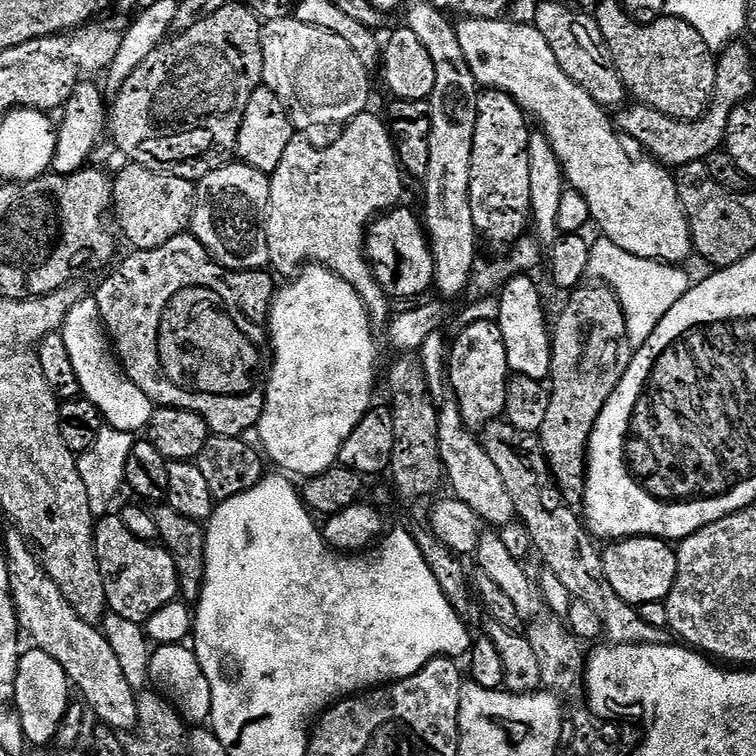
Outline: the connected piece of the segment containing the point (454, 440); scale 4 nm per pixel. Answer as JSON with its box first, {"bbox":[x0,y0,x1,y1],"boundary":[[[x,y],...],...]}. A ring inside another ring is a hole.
{"bbox":[438,399,517,525],"boundary":[[[441,399],[438,404],[438,450],[444,463],[447,487],[452,487],[451,495],[466,502],[466,506],[470,506],[470,510],[474,510],[474,514],[485,525],[513,523],[517,519],[514,502],[506,490],[506,482],[502,482],[502,474],[498,474],[498,466],[494,466],[494,461],[486,454],[481,437],[464,424],[462,410],[456,399],[447,399]]]}

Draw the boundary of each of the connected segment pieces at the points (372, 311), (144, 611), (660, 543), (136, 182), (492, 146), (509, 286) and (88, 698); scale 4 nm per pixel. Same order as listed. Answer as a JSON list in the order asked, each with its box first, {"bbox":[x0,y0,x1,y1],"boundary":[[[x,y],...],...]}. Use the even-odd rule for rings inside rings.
[{"bbox":[268,110,405,326],"boundary":[[[365,110],[353,118],[353,120],[349,120],[347,124],[343,125],[341,132],[344,133],[333,144],[328,144],[325,148],[315,148],[310,141],[300,140],[300,138],[294,138],[290,142],[290,146],[286,146],[286,154],[282,154],[282,162],[278,162],[276,169],[270,173],[270,202],[268,203],[268,245],[270,246],[270,258],[268,262],[271,271],[277,277],[279,277],[278,275],[289,275],[288,277],[291,277],[293,275],[292,268],[297,267],[296,269],[299,269],[301,266],[307,264],[330,269],[331,272],[338,274],[346,282],[350,282],[350,286],[354,286],[354,290],[360,295],[362,302],[366,306],[368,317],[371,318],[373,325],[380,326],[380,324],[385,323],[384,325],[387,325],[389,323],[393,312],[391,306],[388,305],[388,300],[390,301],[389,293],[384,291],[384,285],[376,277],[376,273],[372,270],[372,265],[368,262],[366,255],[366,233],[369,231],[372,221],[377,216],[397,207],[401,203],[400,191],[404,188],[403,178],[405,179],[405,177],[402,175],[397,141],[392,139],[392,133],[387,123],[381,117],[379,120],[378,117],[371,116],[370,113],[371,111]]]},{"bbox":[95,514,180,626],"boundary":[[[107,514],[95,521],[96,557],[106,586],[111,615],[144,626],[152,615],[180,596],[180,575],[168,549],[130,534],[119,515]]]},{"bbox":[602,536,678,606],"boundary":[[[630,536],[627,540],[609,543],[602,555],[606,582],[614,586],[614,594],[618,594],[622,602],[639,606],[646,602],[667,601],[678,574],[676,548],[669,541],[658,536]]]},{"bbox":[113,163,196,251],"boundary":[[[127,163],[113,177],[113,213],[117,227],[135,251],[158,249],[170,239],[183,235],[190,227],[196,209],[195,183],[150,170],[141,164]]]},{"bbox":[470,89,532,250],"boundary":[[[487,89],[480,95],[478,102],[478,122],[474,130],[474,150],[470,158],[470,210],[474,214],[476,235],[492,248],[508,250],[516,241],[529,231],[532,219],[530,200],[530,150],[529,138],[531,129],[528,128],[527,113],[521,110],[508,94],[502,91]]]},{"bbox":[499,274,552,381],"boundary":[[[517,274],[499,289],[502,342],[506,342],[506,362],[509,373],[547,381],[552,375],[552,333],[544,318],[544,300],[540,288],[528,274]]]},{"bbox":[3,528,138,734],"boundary":[[[15,528],[9,529],[3,551],[7,554],[7,572],[10,574],[12,601],[15,604],[16,617],[19,620],[21,631],[32,638],[33,644],[39,651],[50,654],[56,662],[62,666],[62,670],[68,676],[69,681],[82,692],[81,699],[86,706],[98,716],[101,723],[117,731],[120,734],[133,733],[138,727],[137,691],[134,691],[124,675],[118,656],[111,646],[110,639],[105,633],[93,624],[84,622],[78,616],[78,612],[66,601],[65,595],[54,584],[54,580],[45,572],[35,549],[28,543],[23,535]]]}]

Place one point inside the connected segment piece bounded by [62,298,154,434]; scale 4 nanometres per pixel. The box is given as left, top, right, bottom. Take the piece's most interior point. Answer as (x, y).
(103, 382)

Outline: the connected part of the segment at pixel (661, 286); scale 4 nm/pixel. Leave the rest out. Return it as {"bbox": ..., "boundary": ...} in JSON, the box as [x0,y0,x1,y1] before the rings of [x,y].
{"bbox":[588,238,694,349],"boundary":[[[600,238],[592,244],[592,253],[588,263],[588,276],[599,282],[603,287],[616,293],[622,306],[622,314],[626,318],[626,330],[633,349],[638,349],[654,334],[654,329],[678,298],[682,298],[692,287],[694,280],[683,271],[683,267],[665,264],[658,260],[638,258],[626,250],[622,250],[614,242]]]}

